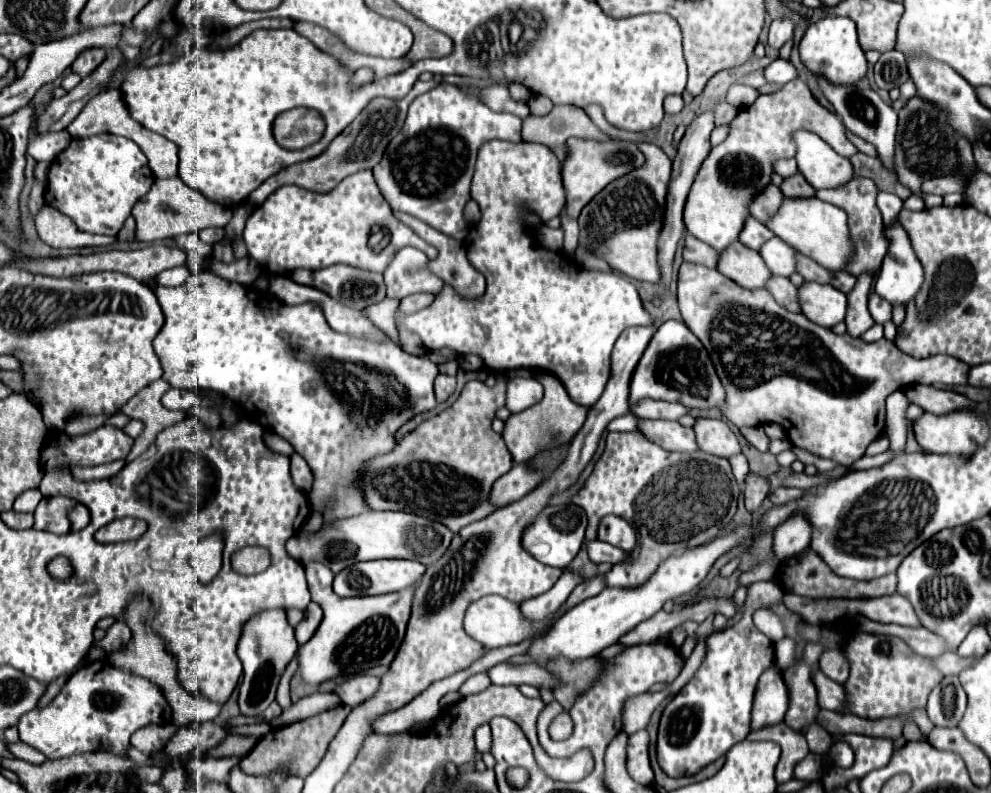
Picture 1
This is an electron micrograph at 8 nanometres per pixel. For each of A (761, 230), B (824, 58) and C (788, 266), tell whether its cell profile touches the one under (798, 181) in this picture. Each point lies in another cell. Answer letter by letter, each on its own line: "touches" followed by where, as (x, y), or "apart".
A: apart
B: apart
C: apart

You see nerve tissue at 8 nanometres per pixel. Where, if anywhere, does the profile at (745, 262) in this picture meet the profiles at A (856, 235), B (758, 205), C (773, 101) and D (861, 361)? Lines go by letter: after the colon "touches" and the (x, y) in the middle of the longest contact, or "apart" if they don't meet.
A: apart
B: apart
C: touches (727, 245)
D: touches (736, 282)

